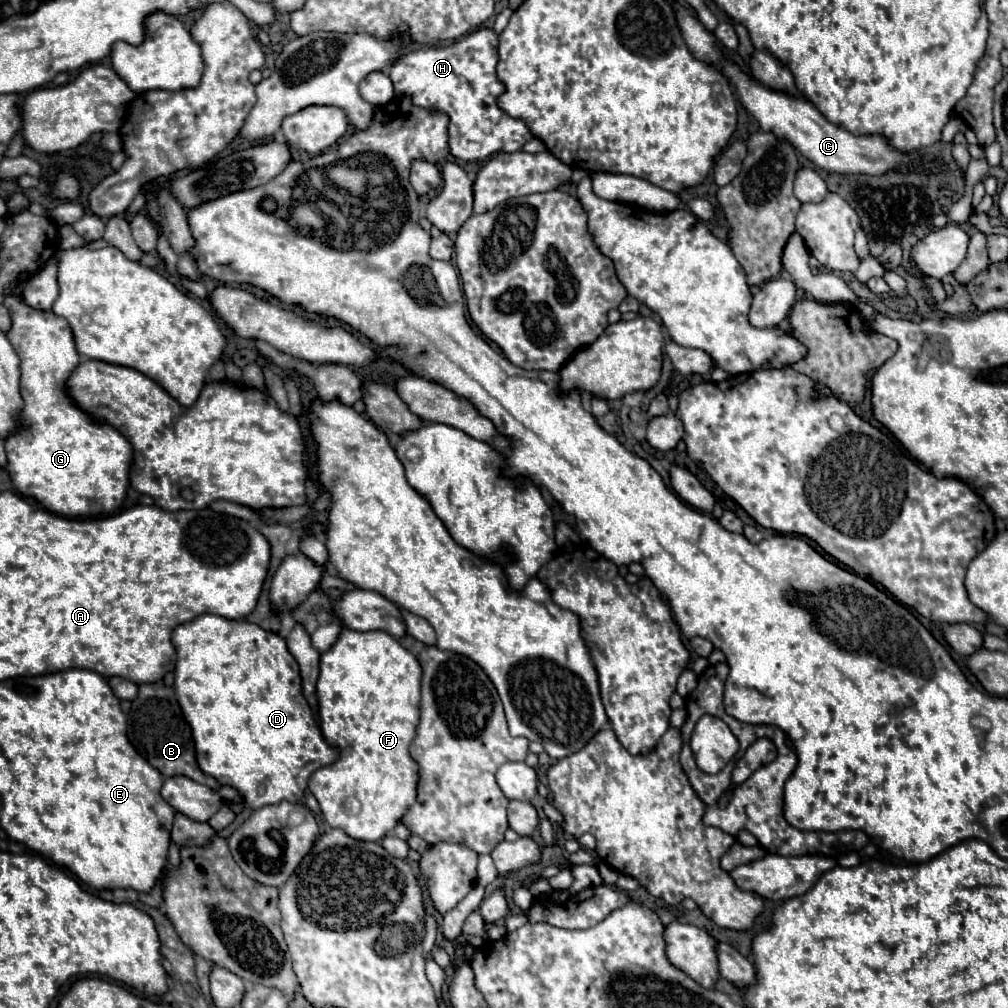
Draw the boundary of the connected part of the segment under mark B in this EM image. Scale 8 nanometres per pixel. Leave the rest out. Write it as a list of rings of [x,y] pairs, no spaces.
[[[163,681],[139,685],[139,695],[133,699],[131,711],[127,713],[127,735],[131,745],[139,751],[139,755],[155,769],[159,769],[161,775],[165,777],[185,775],[197,783],[209,785],[211,789],[219,789],[219,783],[213,777],[207,777],[197,767],[191,729],[183,719],[173,687],[167,687]]]

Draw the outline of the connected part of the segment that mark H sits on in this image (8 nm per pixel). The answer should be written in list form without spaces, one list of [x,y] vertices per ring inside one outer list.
[[[477,29],[469,37],[465,37],[459,43],[453,43],[449,47],[421,47],[413,49],[401,59],[397,59],[391,65],[391,77],[393,77],[393,87],[397,95],[407,95],[411,101],[419,107],[429,107],[429,109],[439,109],[449,115],[449,147],[451,155],[463,161],[485,161],[487,157],[495,153],[515,153],[521,151],[527,141],[533,139],[533,133],[529,131],[527,123],[523,119],[513,119],[505,111],[499,109],[497,97],[505,93],[505,85],[497,77],[497,45],[499,39],[493,33],[493,29]]]

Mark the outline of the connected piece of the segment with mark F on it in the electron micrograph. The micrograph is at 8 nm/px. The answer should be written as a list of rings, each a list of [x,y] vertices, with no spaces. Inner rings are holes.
[[[343,629],[329,651],[321,653],[317,679],[317,705],[321,731],[325,739],[341,749],[339,761],[317,769],[309,779],[309,791],[321,805],[323,817],[331,827],[347,831],[353,839],[381,841],[407,807],[415,803],[415,783],[419,781],[415,761],[409,755],[409,745],[419,725],[419,661],[391,635],[361,633]]]

